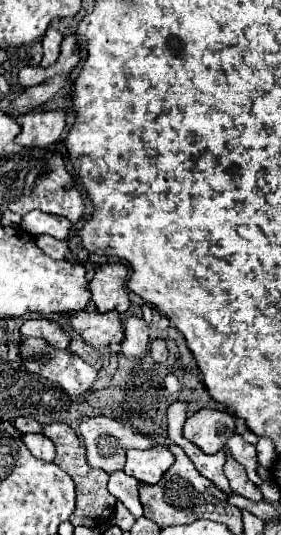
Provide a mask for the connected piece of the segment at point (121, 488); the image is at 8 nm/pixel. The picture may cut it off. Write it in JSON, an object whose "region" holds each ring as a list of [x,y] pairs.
{"region":[[[114,472],[110,474],[110,482],[108,482],[108,490],[136,516],[142,516],[142,504],[138,498],[138,480],[128,476],[126,472]]]}

